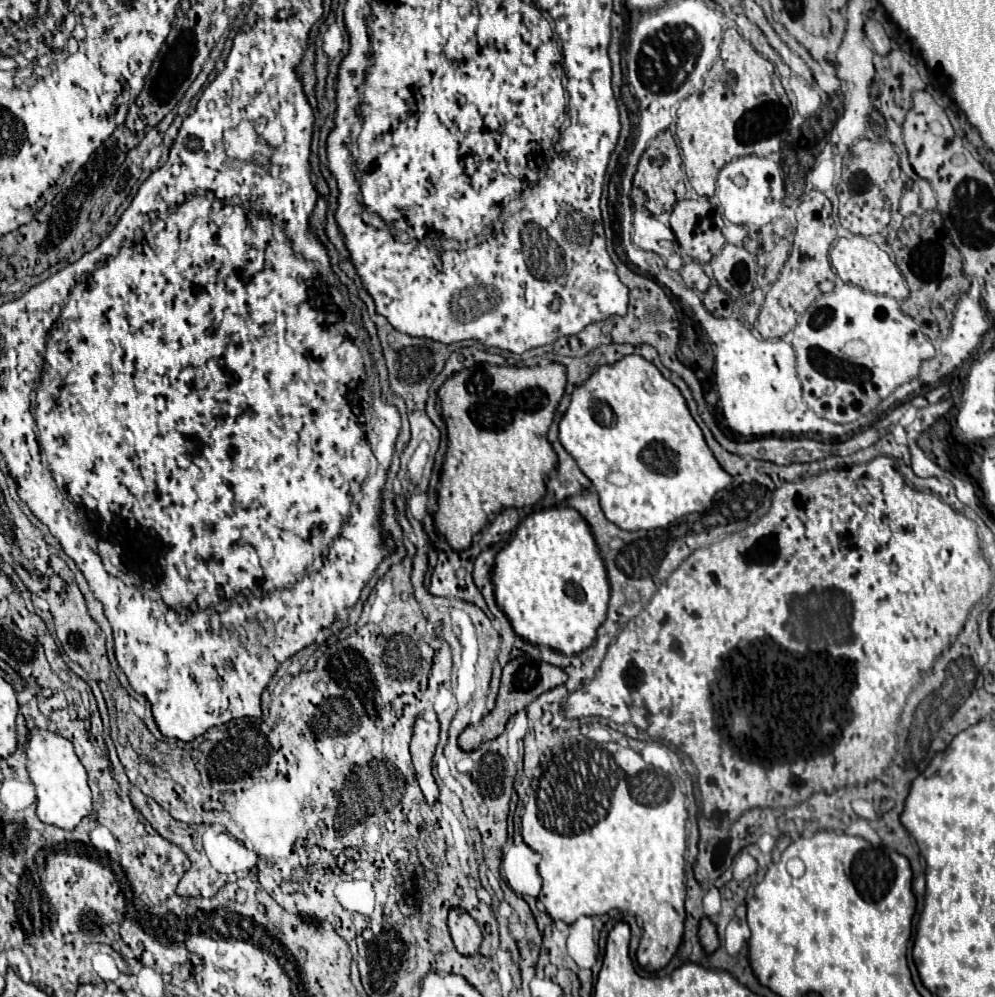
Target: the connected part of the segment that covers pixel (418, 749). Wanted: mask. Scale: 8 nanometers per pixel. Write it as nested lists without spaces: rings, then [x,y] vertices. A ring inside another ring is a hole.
[[[417,716],[413,724],[411,758],[413,758],[417,782],[429,804],[433,804],[435,798],[439,796],[437,784],[431,776],[431,758],[433,758],[437,742],[439,742],[439,722],[435,718],[427,720],[425,716]]]

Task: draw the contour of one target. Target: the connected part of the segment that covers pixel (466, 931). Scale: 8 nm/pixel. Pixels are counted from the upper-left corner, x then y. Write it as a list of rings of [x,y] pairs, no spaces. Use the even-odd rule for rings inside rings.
[[[451,908],[449,910],[449,930],[451,938],[455,942],[455,948],[461,956],[473,956],[479,952],[483,934],[477,926],[477,922],[463,910]]]

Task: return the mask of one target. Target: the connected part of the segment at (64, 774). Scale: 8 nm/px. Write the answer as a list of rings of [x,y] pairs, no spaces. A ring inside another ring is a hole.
[[[33,728],[27,734],[25,752],[27,752],[27,772],[29,772],[31,782],[35,786],[35,792],[37,792],[37,816],[39,816],[39,820],[43,824],[53,824],[53,826],[63,828],[63,830],[73,830],[91,812],[91,790],[87,786],[87,772],[83,768],[83,764],[79,762],[77,754],[73,750],[73,744],[57,732]]]

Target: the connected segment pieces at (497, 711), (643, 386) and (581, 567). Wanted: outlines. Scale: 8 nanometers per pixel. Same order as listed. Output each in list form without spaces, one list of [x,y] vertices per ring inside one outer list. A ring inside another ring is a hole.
[[[519,656],[519,658],[511,660],[511,662],[503,668],[501,688],[499,688],[499,696],[497,696],[495,708],[493,708],[493,710],[479,722],[479,726],[477,726],[479,732],[481,732],[479,742],[481,742],[481,740],[497,738],[497,736],[503,732],[507,720],[509,720],[515,712],[519,712],[521,708],[529,706],[529,704],[531,704],[537,696],[541,696],[543,692],[565,684],[565,680],[567,680],[567,674],[565,674],[565,678],[563,678],[563,670],[559,670],[557,666],[551,666],[551,664],[547,664],[547,662],[533,660],[533,658],[525,658],[525,656]]]
[[[631,354],[615,364],[601,366],[577,386],[559,422],[559,440],[597,488],[605,518],[627,532],[651,530],[651,524],[661,524],[661,516],[665,528],[685,514],[705,512],[711,507],[715,492],[731,484],[731,476],[719,466],[705,444],[701,428],[691,418],[679,388],[643,356]]]
[[[545,508],[529,514],[517,526],[511,542],[495,556],[493,588],[497,606],[509,618],[517,636],[535,646],[549,646],[561,654],[579,654],[589,648],[597,636],[597,628],[607,618],[609,580],[605,564],[597,552],[597,544],[583,516],[573,508]]]

